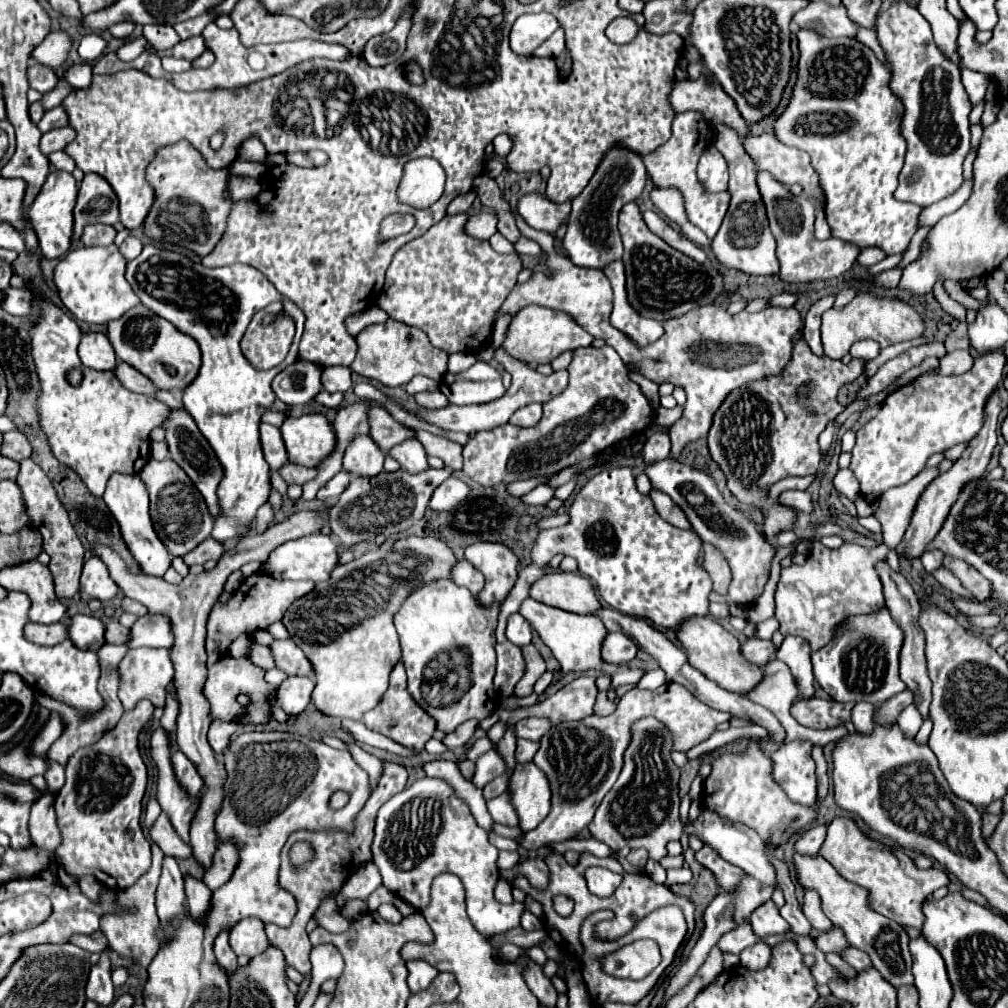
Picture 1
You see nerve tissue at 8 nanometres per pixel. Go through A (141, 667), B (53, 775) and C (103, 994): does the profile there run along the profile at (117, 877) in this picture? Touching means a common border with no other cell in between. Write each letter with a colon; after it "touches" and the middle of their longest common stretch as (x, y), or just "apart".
A: touches (138, 701)
B: touches (64, 781)
C: apart

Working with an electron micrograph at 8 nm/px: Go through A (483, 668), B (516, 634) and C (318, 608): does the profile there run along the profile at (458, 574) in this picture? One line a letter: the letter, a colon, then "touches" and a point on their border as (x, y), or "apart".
A: touches (462, 586)
B: apart
C: touches (451, 568)

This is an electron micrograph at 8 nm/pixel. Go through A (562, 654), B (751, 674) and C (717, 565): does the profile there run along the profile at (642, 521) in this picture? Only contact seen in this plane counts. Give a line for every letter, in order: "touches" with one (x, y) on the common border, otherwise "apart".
A: touches (520, 604)
B: touches (691, 616)
C: touches (709, 575)

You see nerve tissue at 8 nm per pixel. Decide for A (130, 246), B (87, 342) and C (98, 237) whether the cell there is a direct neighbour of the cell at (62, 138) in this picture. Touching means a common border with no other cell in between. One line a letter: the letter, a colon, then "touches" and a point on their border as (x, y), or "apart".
A: apart
B: apart
C: apart

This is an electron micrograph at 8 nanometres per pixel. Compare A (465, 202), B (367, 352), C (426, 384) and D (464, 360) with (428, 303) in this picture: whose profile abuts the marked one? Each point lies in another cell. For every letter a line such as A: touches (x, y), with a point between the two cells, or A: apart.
A: touches (457, 213)
B: touches (422, 332)
C: apart
D: touches (460, 351)

